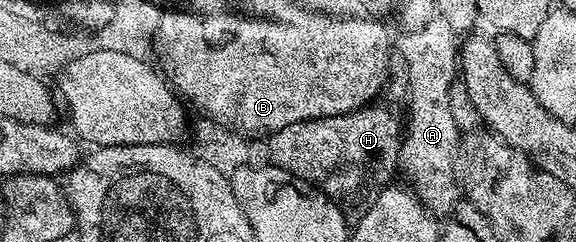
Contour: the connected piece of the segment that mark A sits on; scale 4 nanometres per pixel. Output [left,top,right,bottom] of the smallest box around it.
[397,18,461,214]

